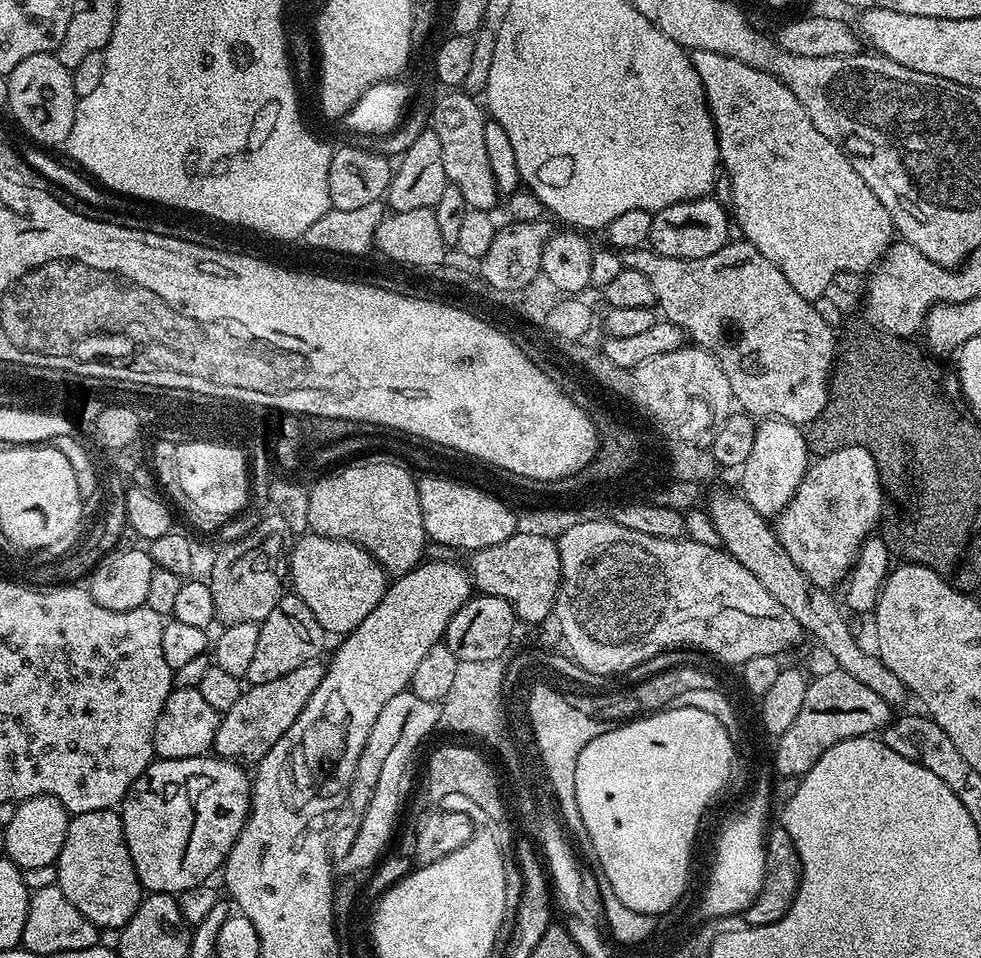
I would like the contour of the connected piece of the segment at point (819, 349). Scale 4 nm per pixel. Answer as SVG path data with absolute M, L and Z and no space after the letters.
M743 238L737 239L737 241L737 244L735 242L724 244L722 250L714 250L714 254L706 254L706 258L666 258L666 254L658 254L650 246L626 248L620 252L620 261L624 263L624 267L638 270L638 274L643 274L649 280L656 299L655 307L659 309L662 316L662 311L664 311L663 319L669 324L678 326L681 333L693 345L704 348L718 360L721 364L724 375L723 383L726 385L727 391L732 391L733 398L744 407L741 409L747 415L753 418L785 420L799 426L811 425L812 421L820 417L828 401L828 385L834 367L834 357L838 351L838 340L834 335L834 329L826 322L822 322L815 303L802 298L802 294L798 294L798 290L794 290L794 286L790 286L790 282L786 282L786 274L782 274L782 270L778 270L778 266L774 266L774 262L770 262L770 258L766 258L766 254L759 252L753 244Z

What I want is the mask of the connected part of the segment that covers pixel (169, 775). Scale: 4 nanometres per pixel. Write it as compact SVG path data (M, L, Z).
M205 754L181 760L153 759L134 781L119 809L124 823L126 846L136 867L141 889L149 893L179 894L205 883L221 871L224 859L236 845L248 820L250 807L250 776L239 763L215 754Z

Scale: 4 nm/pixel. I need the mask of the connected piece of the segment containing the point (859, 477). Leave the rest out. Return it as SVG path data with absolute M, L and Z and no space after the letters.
M848 444L836 451L823 453L808 467L792 499L774 520L776 537L782 542L794 564L819 588L829 590L841 585L856 563L864 539L867 539L884 510L880 472L873 455L864 447Z

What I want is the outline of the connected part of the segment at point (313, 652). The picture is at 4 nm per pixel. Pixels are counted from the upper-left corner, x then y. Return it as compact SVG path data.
M285 594L274 610L259 622L258 647L254 649L254 658L250 662L246 680L249 685L262 682L274 682L274 678L282 678L282 674L290 674L290 670L298 670L298 666L306 666L321 659L324 652L326 633L318 626L318 618L302 598L295 594Z

